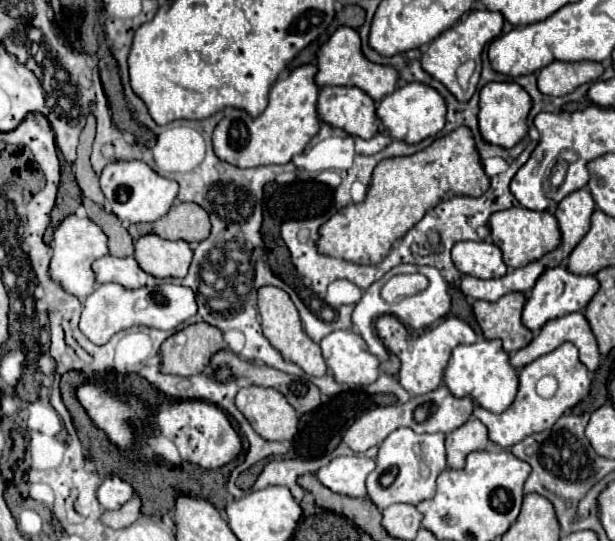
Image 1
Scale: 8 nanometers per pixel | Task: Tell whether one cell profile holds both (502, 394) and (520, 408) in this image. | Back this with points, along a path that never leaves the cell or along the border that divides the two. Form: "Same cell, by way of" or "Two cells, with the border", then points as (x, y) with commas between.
Two cells, with the border (476, 406), (488, 409), (491, 413), (496, 414), (506, 411), (509, 405), (513, 403), (513, 399), (517, 394), (519, 386), (518, 371)

